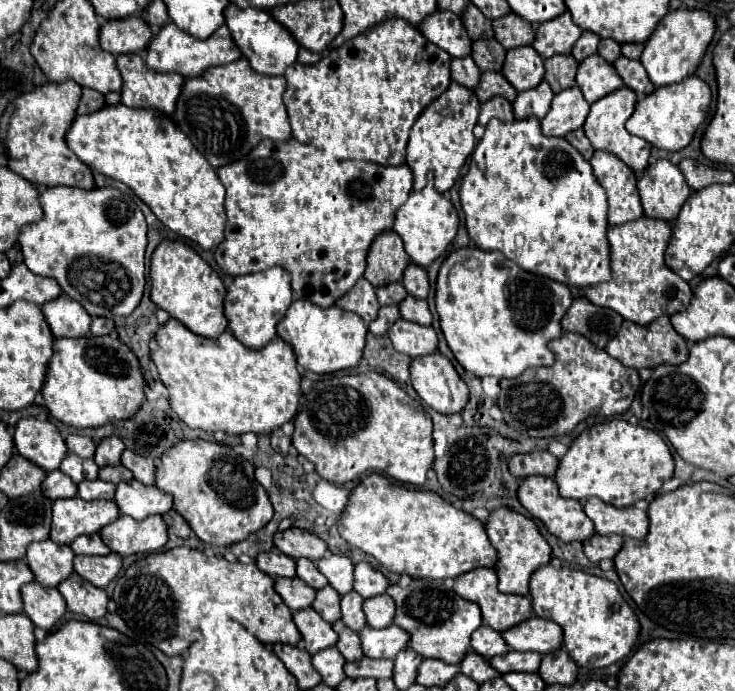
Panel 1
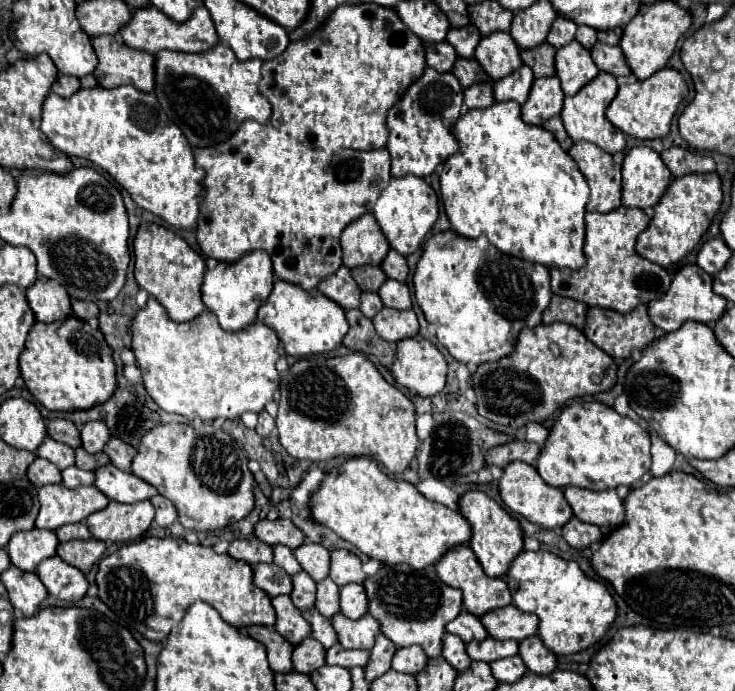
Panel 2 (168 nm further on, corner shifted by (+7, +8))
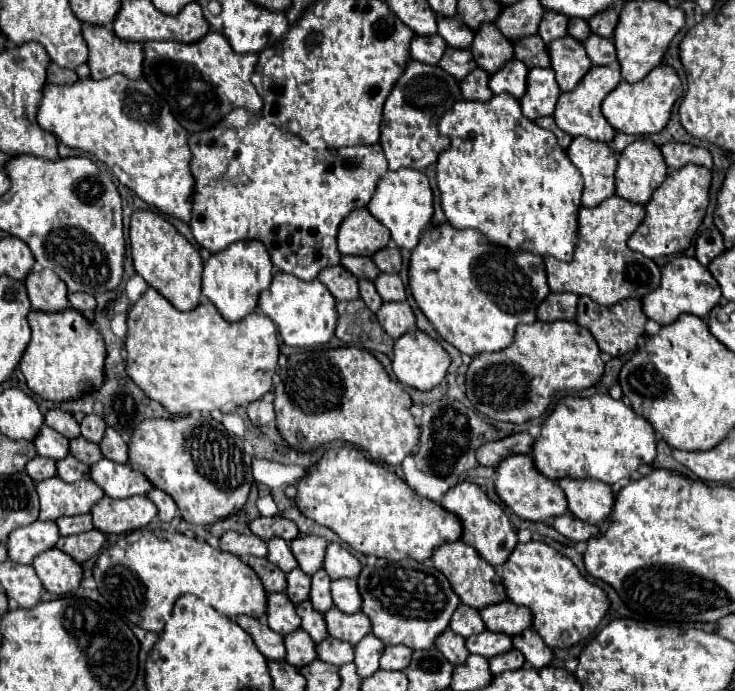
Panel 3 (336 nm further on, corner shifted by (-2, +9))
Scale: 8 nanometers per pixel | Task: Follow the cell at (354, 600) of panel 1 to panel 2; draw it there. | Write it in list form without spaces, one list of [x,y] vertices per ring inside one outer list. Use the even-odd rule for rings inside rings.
[[[324,579],[322,583],[318,583],[318,593],[316,593],[316,609],[332,619],[336,613],[340,613],[340,589],[332,579]]]

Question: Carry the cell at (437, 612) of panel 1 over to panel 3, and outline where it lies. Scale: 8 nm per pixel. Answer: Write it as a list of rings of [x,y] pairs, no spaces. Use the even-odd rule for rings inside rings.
[[[375,558],[361,568],[357,584],[363,598],[361,612],[371,620],[371,634],[383,644],[403,644],[411,650],[433,646],[437,634],[449,626],[451,614],[461,602],[451,590],[447,578],[433,568],[431,560],[415,562],[405,558],[393,562]]]

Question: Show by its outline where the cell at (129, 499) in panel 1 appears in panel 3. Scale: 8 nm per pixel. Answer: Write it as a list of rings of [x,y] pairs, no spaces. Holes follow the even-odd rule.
[[[107,458],[89,466],[91,480],[101,486],[101,490],[111,498],[129,498],[137,494],[147,494],[153,484],[137,470],[127,464],[117,464]]]

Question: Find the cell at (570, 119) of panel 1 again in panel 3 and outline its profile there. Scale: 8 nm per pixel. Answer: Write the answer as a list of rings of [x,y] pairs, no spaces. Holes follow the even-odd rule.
[[[531,68],[527,74],[527,90],[519,100],[521,112],[531,120],[551,116],[559,94],[555,72],[551,68]]]

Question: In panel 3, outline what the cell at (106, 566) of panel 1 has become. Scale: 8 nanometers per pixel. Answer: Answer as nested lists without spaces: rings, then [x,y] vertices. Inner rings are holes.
[[[91,530],[83,534],[73,534],[73,536],[61,536],[55,546],[67,552],[71,558],[75,558],[81,564],[105,546],[105,534],[101,534],[99,530]]]

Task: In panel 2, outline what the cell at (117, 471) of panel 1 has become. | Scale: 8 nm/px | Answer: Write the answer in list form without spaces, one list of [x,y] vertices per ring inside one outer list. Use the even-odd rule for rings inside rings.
[[[78,447],[76,449],[76,465],[84,471],[96,471],[98,467],[106,465],[108,461],[102,457],[102,455],[90,455],[84,451],[84,447]]]

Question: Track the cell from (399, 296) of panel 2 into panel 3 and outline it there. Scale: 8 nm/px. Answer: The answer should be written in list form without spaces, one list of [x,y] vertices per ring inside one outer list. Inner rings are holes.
[[[379,274],[373,280],[379,296],[383,300],[405,300],[405,286],[399,278],[399,274]]]

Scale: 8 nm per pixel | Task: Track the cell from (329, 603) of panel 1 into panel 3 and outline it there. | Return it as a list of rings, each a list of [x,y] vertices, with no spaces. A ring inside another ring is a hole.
[[[295,568],[287,574],[287,592],[285,594],[289,596],[289,600],[293,600],[293,604],[299,604],[303,600],[309,600],[307,586],[311,586],[307,582],[307,574],[303,574],[299,568]]]

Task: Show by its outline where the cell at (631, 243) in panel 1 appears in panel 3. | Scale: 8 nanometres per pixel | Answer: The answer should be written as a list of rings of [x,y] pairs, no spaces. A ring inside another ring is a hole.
[[[611,196],[595,208],[581,206],[573,260],[561,262],[551,256],[543,256],[551,292],[573,292],[577,296],[585,294],[593,302],[613,306],[623,298],[643,298],[643,294],[655,290],[655,286],[659,286],[659,266],[625,244],[631,230],[639,226],[639,218],[643,218],[643,206],[627,202],[619,196]]]

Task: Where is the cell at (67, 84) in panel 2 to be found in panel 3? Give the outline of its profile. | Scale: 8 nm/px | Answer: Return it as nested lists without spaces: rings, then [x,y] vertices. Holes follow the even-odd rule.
[[[49,62],[47,64],[47,82],[49,84],[73,84],[77,82],[77,74],[69,68],[63,68],[63,66],[57,66],[55,62]]]

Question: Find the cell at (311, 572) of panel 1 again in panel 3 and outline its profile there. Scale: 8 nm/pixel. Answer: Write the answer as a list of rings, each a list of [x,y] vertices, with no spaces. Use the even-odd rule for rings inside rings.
[[[271,538],[267,542],[267,560],[273,562],[275,566],[279,566],[283,572],[297,568],[295,556],[291,554],[289,544],[285,540],[279,540],[279,538]]]

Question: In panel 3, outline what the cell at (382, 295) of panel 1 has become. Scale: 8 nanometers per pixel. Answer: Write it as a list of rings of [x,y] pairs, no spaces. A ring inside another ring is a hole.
[[[341,256],[341,262],[339,264],[343,268],[347,268],[357,278],[373,280],[379,274],[379,268],[373,266],[373,262],[371,262],[369,256]]]

